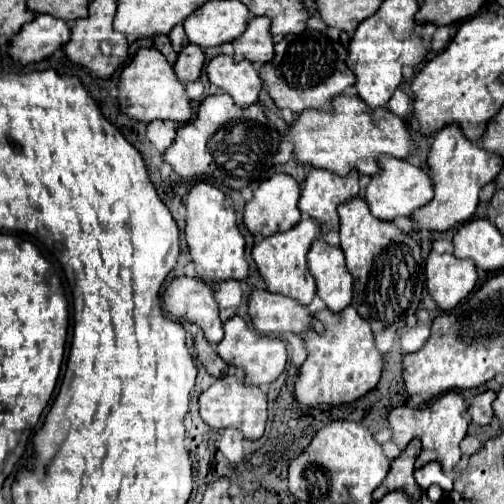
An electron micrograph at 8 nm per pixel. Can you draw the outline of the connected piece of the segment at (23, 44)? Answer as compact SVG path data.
M36 14L36 18L10 40L10 56L20 64L40 62L50 58L70 40L70 26L66 20L50 14Z

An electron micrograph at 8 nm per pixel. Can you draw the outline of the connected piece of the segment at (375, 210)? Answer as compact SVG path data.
M380 156L380 174L372 176L372 182L366 188L366 202L370 206L370 212L380 220L394 220L398 216L412 216L418 208L426 206L434 198L434 184L430 176L422 170L412 166L406 160L392 158L392 156Z

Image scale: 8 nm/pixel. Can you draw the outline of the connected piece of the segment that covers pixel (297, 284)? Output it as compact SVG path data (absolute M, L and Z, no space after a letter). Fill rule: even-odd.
M302 218L290 230L272 234L268 238L262 238L252 248L252 258L254 258L256 266L258 266L260 276L268 284L268 290L278 292L278 294L286 294L286 296L298 300L300 304L310 304L314 300L316 284L314 284L314 276L310 274L310 270L306 266L306 254L308 254L312 242L318 240L320 236L322 236L322 228L320 228L318 220Z

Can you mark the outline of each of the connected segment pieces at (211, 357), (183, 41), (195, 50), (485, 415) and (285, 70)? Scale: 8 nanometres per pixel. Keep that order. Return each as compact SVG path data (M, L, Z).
M200 330L198 334L196 334L196 338L194 338L194 350L196 350L196 356L198 356L198 360L202 362L202 366L214 376L214 378L222 378L222 376L226 376L228 374L228 364L224 364L224 360L216 354L216 350L214 350L214 346L208 342L208 340L204 340L204 332Z
M178 24L176 28L172 28L172 32L168 34L170 40L172 40L172 46L176 48L176 52L180 52L186 44L188 44L188 38L186 38L186 32L182 28L182 24Z
M188 44L180 54L178 54L178 60L174 64L176 68L176 74L180 76L180 80L184 84L192 82L192 80L198 80L200 72L202 72L202 66L204 66L204 52L200 46L196 44Z
M486 390L486 392L478 394L474 398L474 402L470 404L470 410L468 410L470 416L472 416L472 420L478 422L478 424L482 424L482 426L490 424L490 420L494 418L494 412L492 412L492 402L494 400L496 400L496 394L492 390Z
M306 30L300 36L284 36L276 44L274 60L260 68L260 76L278 108L290 108L296 114L308 108L330 112L332 98L356 84L356 76L346 66L346 58L348 50L338 40L338 34Z

